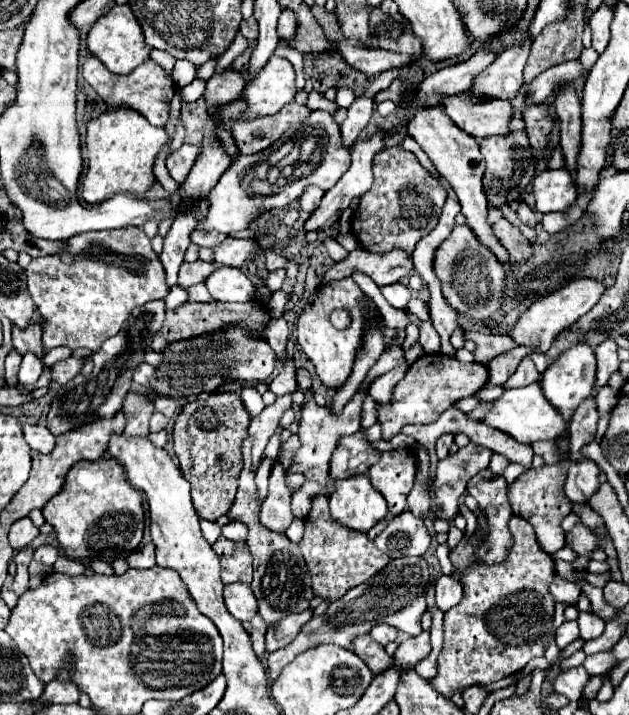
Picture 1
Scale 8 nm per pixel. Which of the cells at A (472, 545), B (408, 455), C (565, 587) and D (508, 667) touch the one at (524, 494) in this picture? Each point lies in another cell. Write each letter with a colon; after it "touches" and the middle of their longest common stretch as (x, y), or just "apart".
A: touches (508, 500)
B: apart
C: apart
D: touches (534, 533)

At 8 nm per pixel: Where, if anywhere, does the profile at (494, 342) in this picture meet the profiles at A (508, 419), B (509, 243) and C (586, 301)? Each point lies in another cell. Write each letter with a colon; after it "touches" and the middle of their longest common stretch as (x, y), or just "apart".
A: apart
B: apart
C: touches (512, 338)

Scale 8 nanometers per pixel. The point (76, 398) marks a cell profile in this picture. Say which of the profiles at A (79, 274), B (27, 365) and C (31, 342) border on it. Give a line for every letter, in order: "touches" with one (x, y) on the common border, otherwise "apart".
A: touches (126, 319)
B: apart
C: apart

